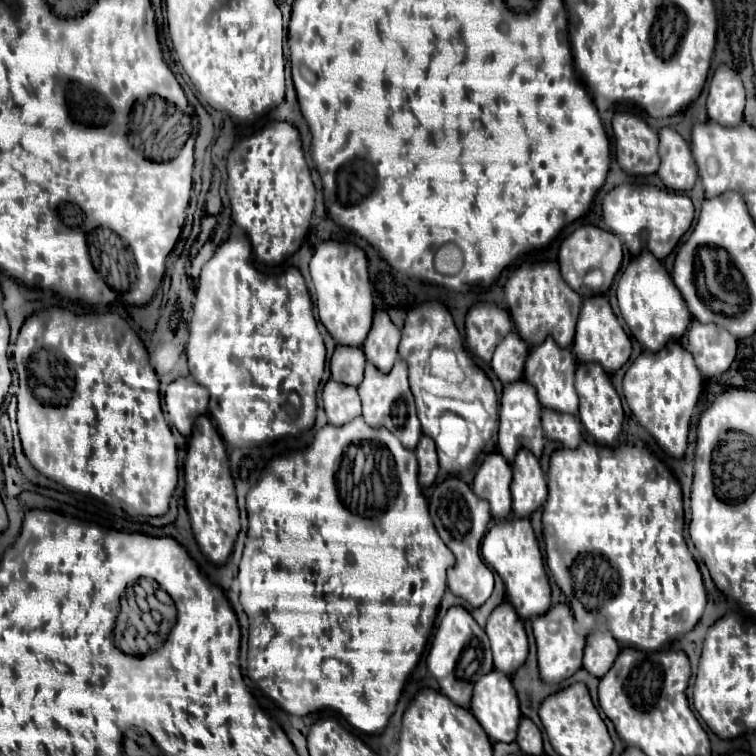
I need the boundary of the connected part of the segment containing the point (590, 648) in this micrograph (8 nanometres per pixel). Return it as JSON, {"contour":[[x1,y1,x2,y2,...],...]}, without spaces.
{"contour":[[602,631,590,633,586,637,586,647,584,647,584,669,594,677,606,675,618,651,620,647,610,633,602,633]]}

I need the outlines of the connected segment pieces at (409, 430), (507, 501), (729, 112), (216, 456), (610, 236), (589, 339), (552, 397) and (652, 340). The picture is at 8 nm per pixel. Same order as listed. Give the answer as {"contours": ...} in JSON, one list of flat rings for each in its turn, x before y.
{"contours":[[[398,359,390,373,378,371,368,361,366,369,364,369,364,379,358,385,358,393,362,399,362,417,368,425,386,427,388,431,392,431,402,441,402,445,406,449,414,449,418,445,418,439,422,435,422,427,420,427,418,417,416,417,416,403,414,403,414,395,410,391,410,385,408,385,406,361]],[[486,453,474,475,472,491,490,503,490,511,498,519,504,519,512,513,510,481,512,469,506,459,502,459,500,453]],[[720,65,714,69,708,89,708,117,720,125,732,127,742,121,746,91,740,75,728,65]],[[198,415,198,419,194,421,194,431,188,437,184,481,186,481,184,499,186,499,190,523,192,523,192,533,202,553,216,565,224,565,232,553,236,535,240,531,240,515,236,505,234,483,228,469,226,447,208,415]],[[580,225,578,229,574,229,560,245,560,253,558,253,558,263,560,263,560,271,562,271,562,277,566,279,566,283,578,291,582,297,586,295,594,295,592,289,588,289,584,285,584,275,590,271,590,269,600,269,604,273,604,283,606,287,612,283,614,275,618,273,620,269,620,263,622,263,622,243,620,239,614,235,614,233,608,233,608,231,602,231,594,225]],[[594,295,594,297,584,299,580,317,576,323,576,339,572,343,572,351,578,361,596,361,604,367,606,373,618,371,630,359,630,353,632,353,630,337,618,323,618,319,604,295]],[[546,339,546,343,540,343,538,347,530,349,530,355,526,359,524,379,536,389,538,399,544,407,560,411,560,413,578,413,578,393,574,389,574,371,576,371,576,359,570,349,562,349,554,343,554,339]],[[644,251,642,255,634,257,624,273,618,279,618,305,620,313,632,331,632,335,640,341,640,345,648,351,660,351,668,341,676,341,684,335,688,329,688,323,692,321,692,315,680,295,680,291,674,287,672,277,664,269,664,265]]]}

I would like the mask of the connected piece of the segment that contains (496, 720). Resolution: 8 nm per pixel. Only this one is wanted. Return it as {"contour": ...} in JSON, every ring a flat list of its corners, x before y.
{"contour":[[494,669,474,683,470,711,492,741,510,743,516,739,520,723,518,697,510,679,500,671]]}

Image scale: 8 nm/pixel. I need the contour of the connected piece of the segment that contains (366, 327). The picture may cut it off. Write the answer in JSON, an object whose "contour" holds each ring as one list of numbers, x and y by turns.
{"contour":[[322,241,310,259,310,275,316,287,318,317,328,333,338,345,360,347,370,331,375,310,364,251,352,243]]}

